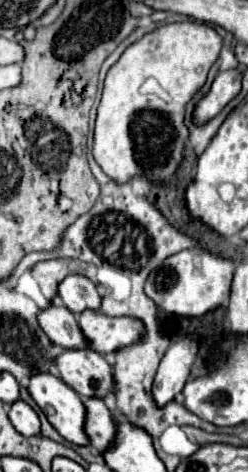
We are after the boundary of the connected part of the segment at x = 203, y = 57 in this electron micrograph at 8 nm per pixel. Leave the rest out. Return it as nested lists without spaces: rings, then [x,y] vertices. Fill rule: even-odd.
[[[185,20],[147,32],[123,52],[117,64],[107,72],[95,122],[93,156],[107,176],[111,176],[115,182],[127,182],[133,176],[145,176],[151,182],[171,182],[181,164],[183,140],[187,140],[187,128],[183,124],[185,104],[205,84],[207,72],[219,56],[221,42],[221,36],[211,26]]]

